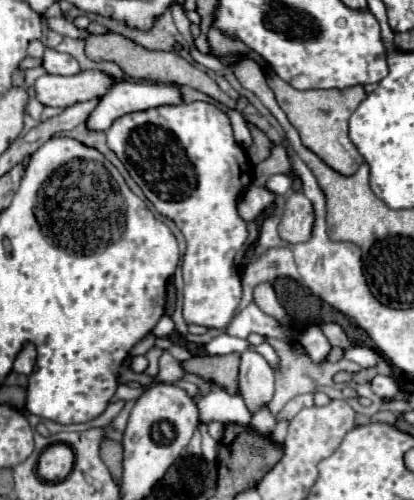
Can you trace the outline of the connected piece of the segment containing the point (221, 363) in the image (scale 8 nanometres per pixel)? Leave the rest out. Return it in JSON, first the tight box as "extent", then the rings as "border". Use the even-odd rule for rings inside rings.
{"extent":[182,354,240,394],"border":[[[226,354],[226,356],[192,356],[190,360],[182,362],[182,368],[190,374],[198,374],[206,370],[206,380],[220,384],[226,392],[236,394],[236,374],[238,374],[240,354]]]}

